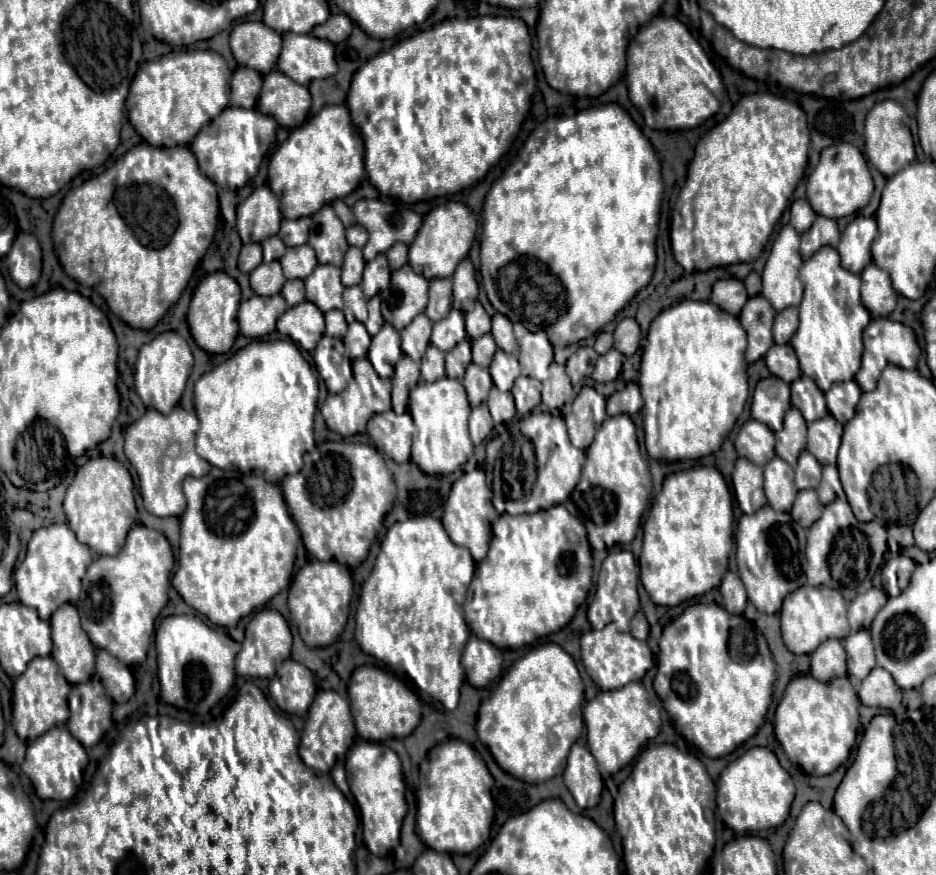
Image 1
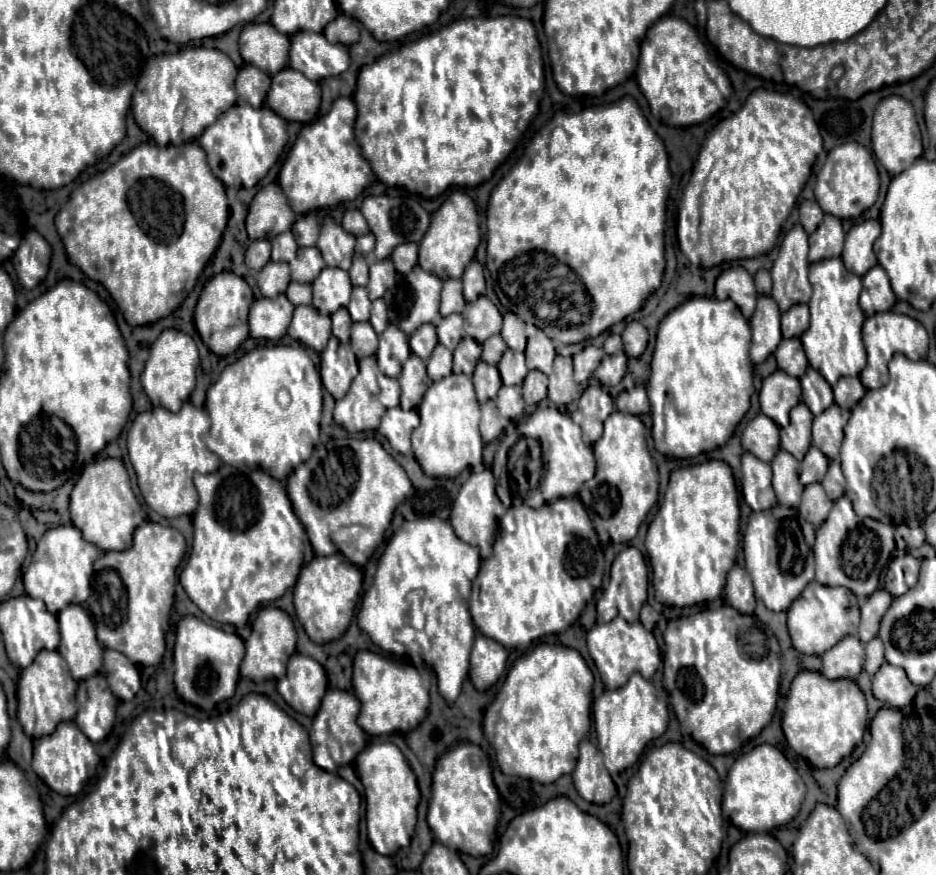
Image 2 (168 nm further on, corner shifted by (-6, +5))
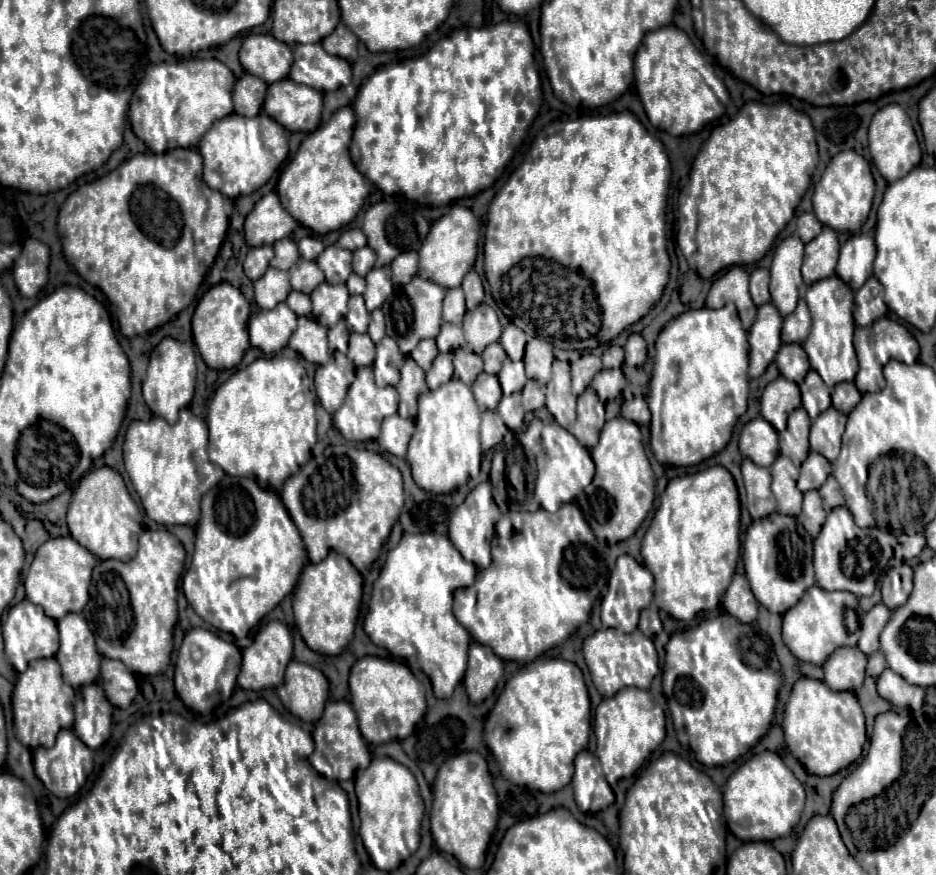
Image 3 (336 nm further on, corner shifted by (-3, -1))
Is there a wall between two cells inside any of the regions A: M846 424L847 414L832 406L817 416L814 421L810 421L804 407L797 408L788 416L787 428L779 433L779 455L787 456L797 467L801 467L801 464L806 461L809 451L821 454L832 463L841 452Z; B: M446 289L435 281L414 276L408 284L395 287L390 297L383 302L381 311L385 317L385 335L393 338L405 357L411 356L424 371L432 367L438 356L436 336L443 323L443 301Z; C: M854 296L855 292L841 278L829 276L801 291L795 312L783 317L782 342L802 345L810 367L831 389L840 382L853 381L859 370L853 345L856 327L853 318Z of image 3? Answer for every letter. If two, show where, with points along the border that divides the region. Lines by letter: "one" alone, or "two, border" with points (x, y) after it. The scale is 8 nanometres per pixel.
A: two, border (811, 421), (808, 430), (809, 450)
B: two, border (434, 339), (422, 339), (411, 350), (409, 355)
C: two, border (804, 292), (804, 300), (811, 318), (811, 327), (802, 344)

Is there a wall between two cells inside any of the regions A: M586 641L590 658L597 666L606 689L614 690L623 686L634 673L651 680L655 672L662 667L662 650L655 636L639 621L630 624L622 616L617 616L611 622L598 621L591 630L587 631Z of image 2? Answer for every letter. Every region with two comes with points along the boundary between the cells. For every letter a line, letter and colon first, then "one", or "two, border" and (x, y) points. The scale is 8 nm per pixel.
A: one

